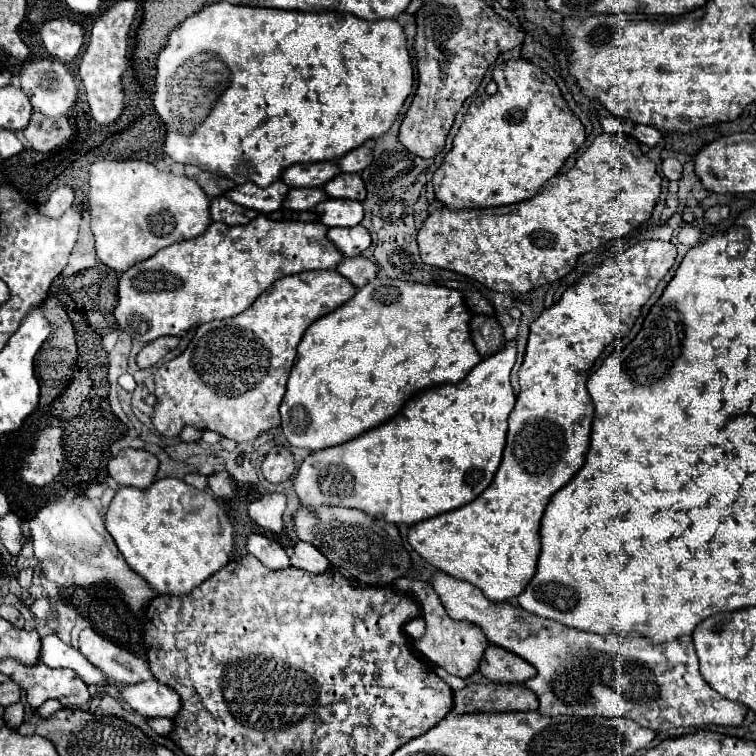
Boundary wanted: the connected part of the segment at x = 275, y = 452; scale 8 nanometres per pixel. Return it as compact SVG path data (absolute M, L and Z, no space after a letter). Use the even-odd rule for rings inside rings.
M275 445L267 453L267 457L265 457L263 465L261 465L261 471L263 471L263 475L265 475L265 479L269 483L281 483L281 481L289 479L293 475L293 471L295 471L293 455L285 447Z

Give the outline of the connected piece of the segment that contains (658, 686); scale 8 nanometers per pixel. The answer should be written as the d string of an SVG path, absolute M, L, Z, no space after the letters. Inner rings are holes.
M433 573L433 577L429 579L431 587L435 589L435 593L439 595L439 599L443 601L443 607L447 609L447 615L455 621L469 621L477 627L481 627L481 631L485 633L487 641L493 643L493 645L501 645L503 649L519 655L521 659L525 659L527 663L531 663L535 669L537 669L537 675L525 681L525 687L535 691L537 693L537 699L539 699L539 713L541 715L577 715L577 717L593 717L593 715L603 715L603 717L627 717L627 719L633 719L637 721L641 727L649 727L653 731L665 731L665 729L671 729L671 727L699 727L699 725L741 725L745 715L747 715L747 707L737 703L737 701L731 701L731 699L725 699L721 697L717 691L713 691L705 679L701 677L699 673L699 661L697 661L697 655L695 655L695 647L693 647L693 639L691 635L685 635L685 637L679 637L675 641L669 641L669 643L661 643L661 645L653 645L653 643L647 643L639 633L629 633L629 635L619 635L619 633L607 633L607 635L597 635L597 633L587 633L587 631L579 631L579 629L571 629L571 627L565 627L565 625L555 625L553 621L545 621L545 619L537 619L537 617L531 617L527 619L525 615L525 627L523 627L523 609L521 607L515 607L511 603L493 603L489 601L475 585L467 583L467 581L461 581L461 579L455 579L447 573Z

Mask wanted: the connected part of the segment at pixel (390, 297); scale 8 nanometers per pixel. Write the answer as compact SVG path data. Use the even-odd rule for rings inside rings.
M379 277L367 283L345 305L317 319L297 345L297 361L279 405L287 443L311 453L341 445L393 419L411 395L443 383L459 383L481 361L471 341L469 319L463 295L455 289Z

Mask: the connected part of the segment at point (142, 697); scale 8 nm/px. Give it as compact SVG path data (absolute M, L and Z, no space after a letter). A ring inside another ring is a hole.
M155 679L135 685L117 685L117 689L119 697L139 715L173 719L179 711L179 697L175 697L175 691Z

